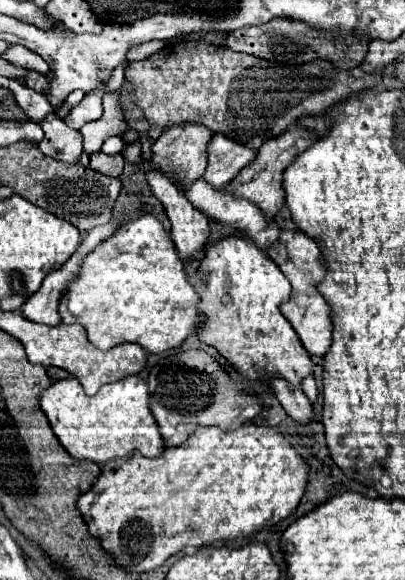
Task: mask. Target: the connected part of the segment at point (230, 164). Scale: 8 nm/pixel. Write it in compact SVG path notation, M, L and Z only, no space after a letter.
M212 135L208 141L208 165L202 175L202 179L216 189L224 189L242 167L246 167L250 161L254 161L256 153L254 149L246 145L238 145L236 141L230 141L226 135Z

